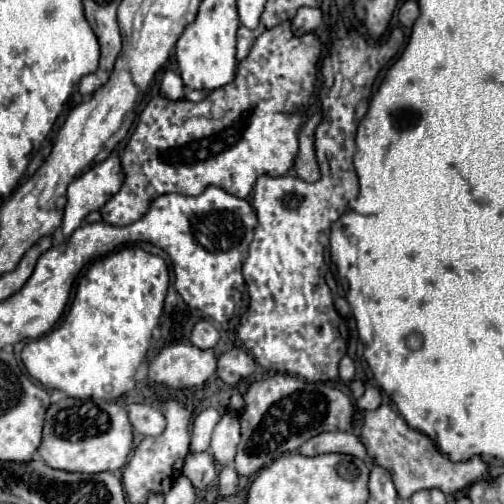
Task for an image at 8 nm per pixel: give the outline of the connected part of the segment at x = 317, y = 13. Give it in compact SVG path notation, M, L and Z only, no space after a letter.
M301 7L291 23L293 23L295 35L303 35L303 33L315 31L321 25L321 21L323 21L323 15L319 7Z

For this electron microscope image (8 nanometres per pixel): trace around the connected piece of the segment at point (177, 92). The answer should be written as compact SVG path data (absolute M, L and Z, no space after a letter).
M165 71L163 75L163 81L161 81L161 95L165 99L171 99L171 101L177 101L183 97L183 81L181 81L181 75L175 73L175 71Z

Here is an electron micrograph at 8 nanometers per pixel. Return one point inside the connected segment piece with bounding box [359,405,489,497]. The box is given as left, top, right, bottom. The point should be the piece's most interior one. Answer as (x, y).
(415, 463)

